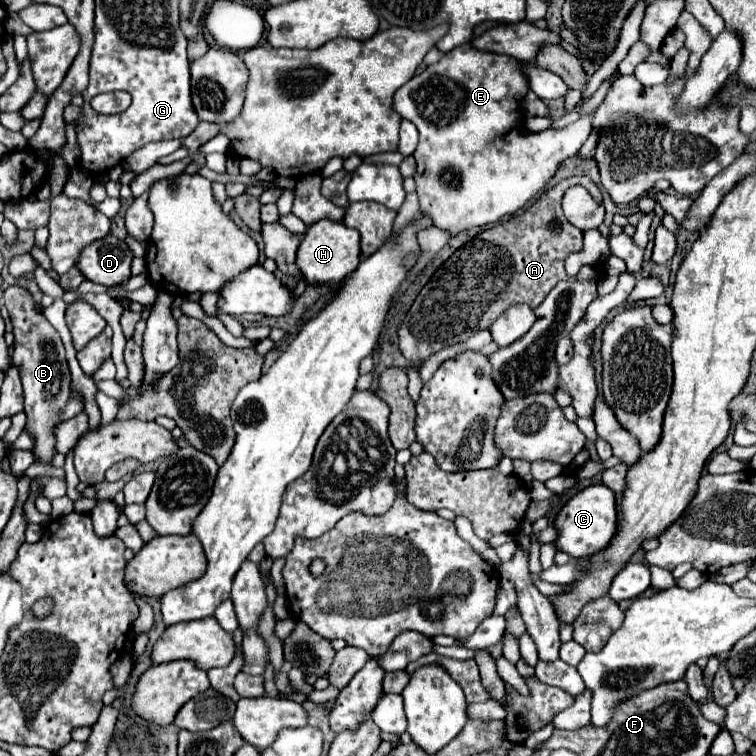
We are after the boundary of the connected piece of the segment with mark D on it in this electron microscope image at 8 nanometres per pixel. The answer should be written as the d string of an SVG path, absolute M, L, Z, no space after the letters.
M110 234L108 238L86 246L76 268L80 268L80 272L96 284L120 286L130 280L132 258L134 254L128 244Z

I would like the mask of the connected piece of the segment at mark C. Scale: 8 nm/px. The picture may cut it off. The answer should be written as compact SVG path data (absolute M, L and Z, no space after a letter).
M592 484L578 490L554 516L554 528L558 538L556 550L566 552L572 558L584 558L600 552L616 532L616 494L604 484Z

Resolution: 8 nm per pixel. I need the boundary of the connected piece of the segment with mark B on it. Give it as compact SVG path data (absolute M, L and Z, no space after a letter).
M10 286L4 292L6 308L10 312L12 324L14 324L14 356L12 364L20 368L22 374L22 386L24 386L24 412L28 416L26 420L26 432L34 438L34 460L36 464L52 466L52 458L56 454L56 436L54 430L62 422L62 408L66 406L70 398L70 370L68 362L64 358L64 346L58 336L58 332L50 326L50 322L36 312L36 304L32 296L20 288Z

